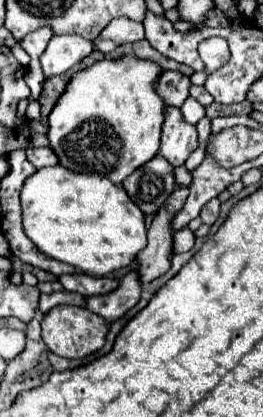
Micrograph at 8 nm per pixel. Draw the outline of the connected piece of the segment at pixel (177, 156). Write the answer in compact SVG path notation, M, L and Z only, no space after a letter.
M177 107L165 109L165 123L161 131L159 155L165 157L173 167L185 163L185 159L197 149L197 129L195 125L185 123Z

